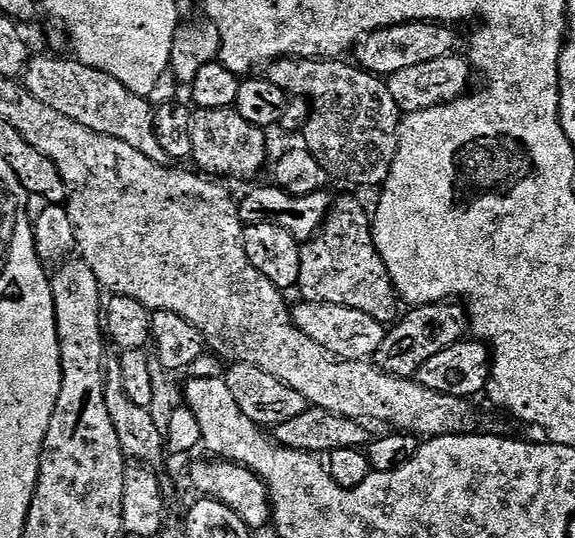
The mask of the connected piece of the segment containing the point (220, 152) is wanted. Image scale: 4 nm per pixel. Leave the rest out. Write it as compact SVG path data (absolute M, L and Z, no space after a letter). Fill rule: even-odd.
M199 108L192 129L193 163L206 175L222 177L254 177L266 165L267 130L249 125L236 111L222 111L217 114L218 129L210 130L212 113Z

